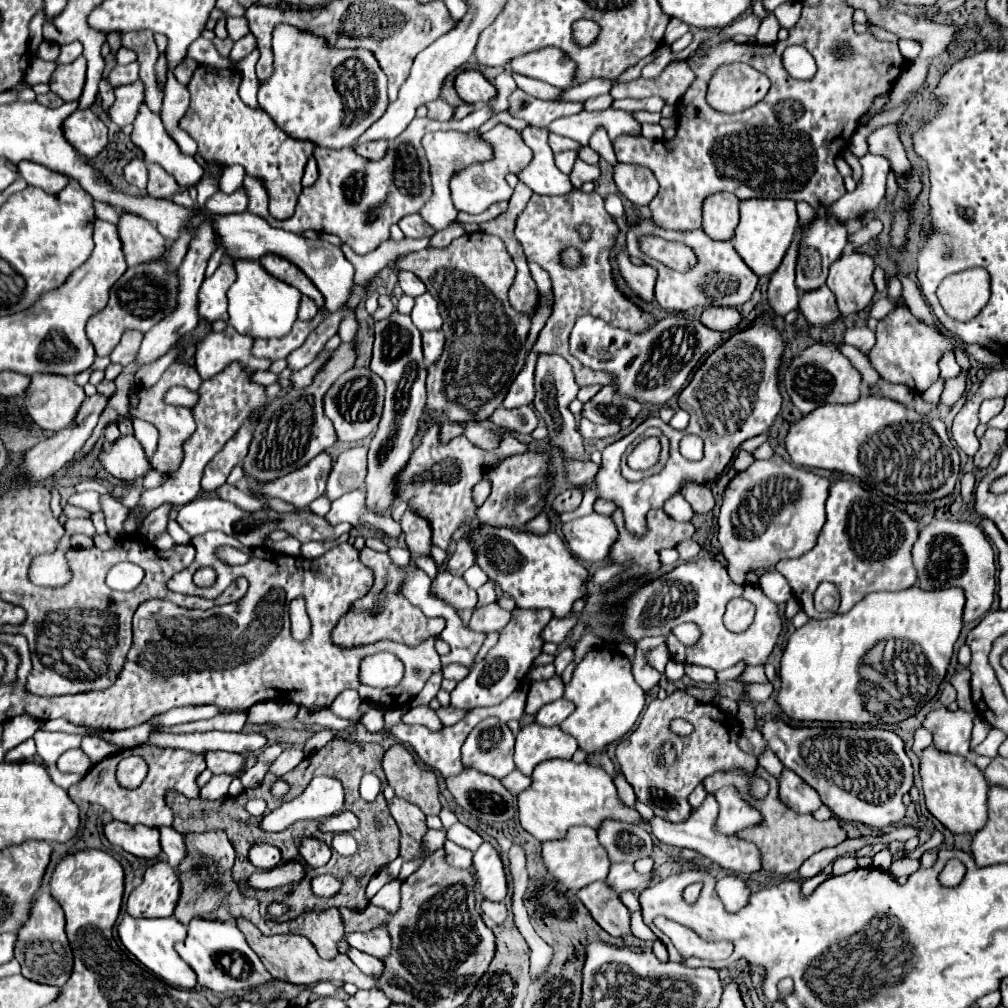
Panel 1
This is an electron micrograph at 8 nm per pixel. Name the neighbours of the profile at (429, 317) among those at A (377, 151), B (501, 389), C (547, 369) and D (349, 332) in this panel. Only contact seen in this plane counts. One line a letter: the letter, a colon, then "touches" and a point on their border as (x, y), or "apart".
A: apart
B: touches (438, 308)
C: apart
D: apart

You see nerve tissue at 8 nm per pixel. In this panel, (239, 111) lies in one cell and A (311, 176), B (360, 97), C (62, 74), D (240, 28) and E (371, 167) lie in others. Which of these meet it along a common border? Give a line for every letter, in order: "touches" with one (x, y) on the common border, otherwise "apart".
A: touches (304, 169)
B: touches (285, 131)
C: apart
D: apart
E: touches (268, 198)

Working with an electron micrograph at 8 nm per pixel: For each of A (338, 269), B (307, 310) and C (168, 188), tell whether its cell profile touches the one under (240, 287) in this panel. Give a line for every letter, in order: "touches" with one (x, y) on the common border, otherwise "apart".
A: touches (244, 258)
B: touches (298, 306)
C: apart

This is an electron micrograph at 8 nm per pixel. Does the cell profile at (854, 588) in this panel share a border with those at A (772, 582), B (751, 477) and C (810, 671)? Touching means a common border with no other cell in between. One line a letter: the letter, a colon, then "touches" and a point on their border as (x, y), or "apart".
A: touches (786, 580)
B: touches (818, 535)
C: touches (876, 592)

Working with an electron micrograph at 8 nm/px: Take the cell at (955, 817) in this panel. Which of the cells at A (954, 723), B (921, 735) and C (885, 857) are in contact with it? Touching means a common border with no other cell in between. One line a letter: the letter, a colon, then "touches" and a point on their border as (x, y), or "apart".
A: touches (949, 751)
B: touches (923, 748)
C: apart

